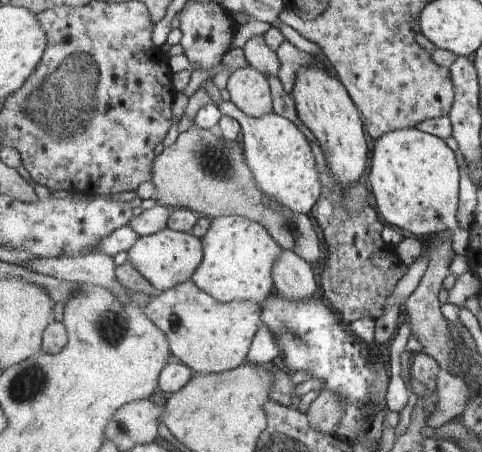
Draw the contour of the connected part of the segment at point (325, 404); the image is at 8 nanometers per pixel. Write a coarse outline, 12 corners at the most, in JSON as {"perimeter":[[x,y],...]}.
{"perimeter":[[324,390],[307,413],[314,430],[337,431],[344,414],[338,392]]}

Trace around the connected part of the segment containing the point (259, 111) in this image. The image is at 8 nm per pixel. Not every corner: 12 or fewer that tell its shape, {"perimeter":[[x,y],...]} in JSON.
{"perimeter":[[252,65],[232,72],[231,101],[248,116],[274,113],[270,82]]}

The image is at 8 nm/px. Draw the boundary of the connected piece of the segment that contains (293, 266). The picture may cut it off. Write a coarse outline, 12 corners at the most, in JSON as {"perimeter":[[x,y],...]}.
{"perimeter":[[292,250],[274,264],[276,291],[308,300],[320,288],[312,264]]}

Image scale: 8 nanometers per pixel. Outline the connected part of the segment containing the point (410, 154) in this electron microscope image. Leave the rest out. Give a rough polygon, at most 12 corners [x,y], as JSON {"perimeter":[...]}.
{"perimeter":[[386,132],[369,172],[382,220],[454,232],[458,164],[438,136]]}

